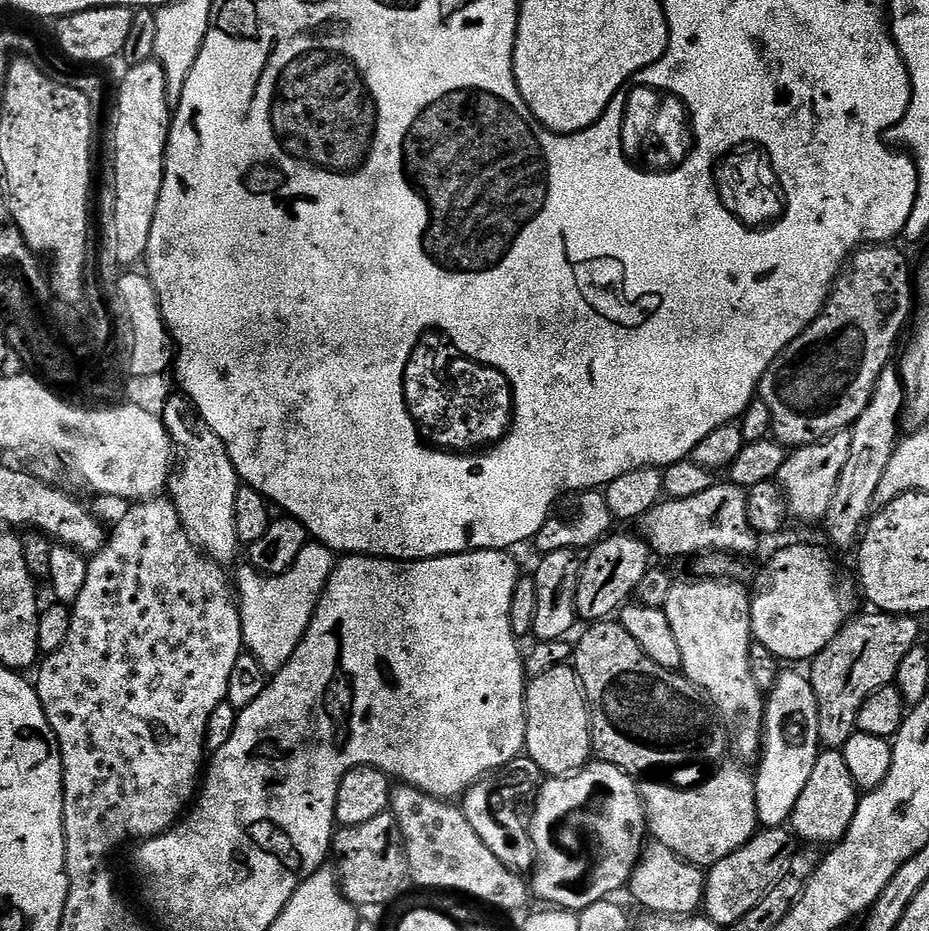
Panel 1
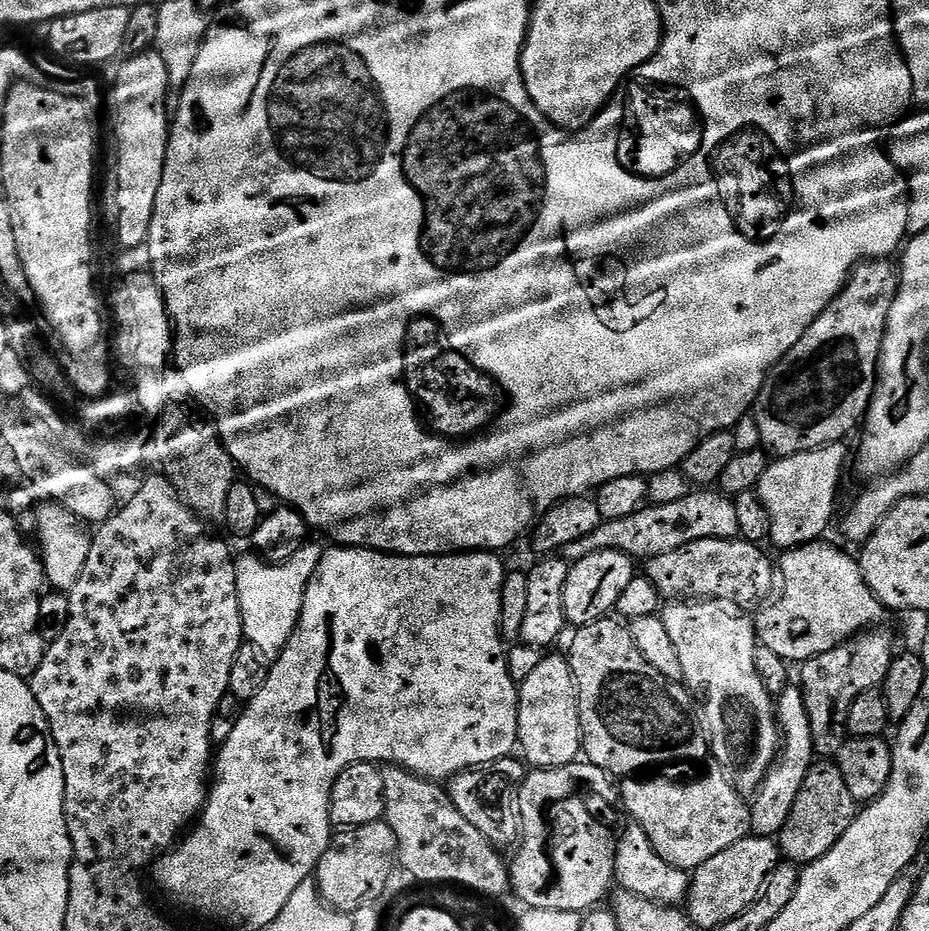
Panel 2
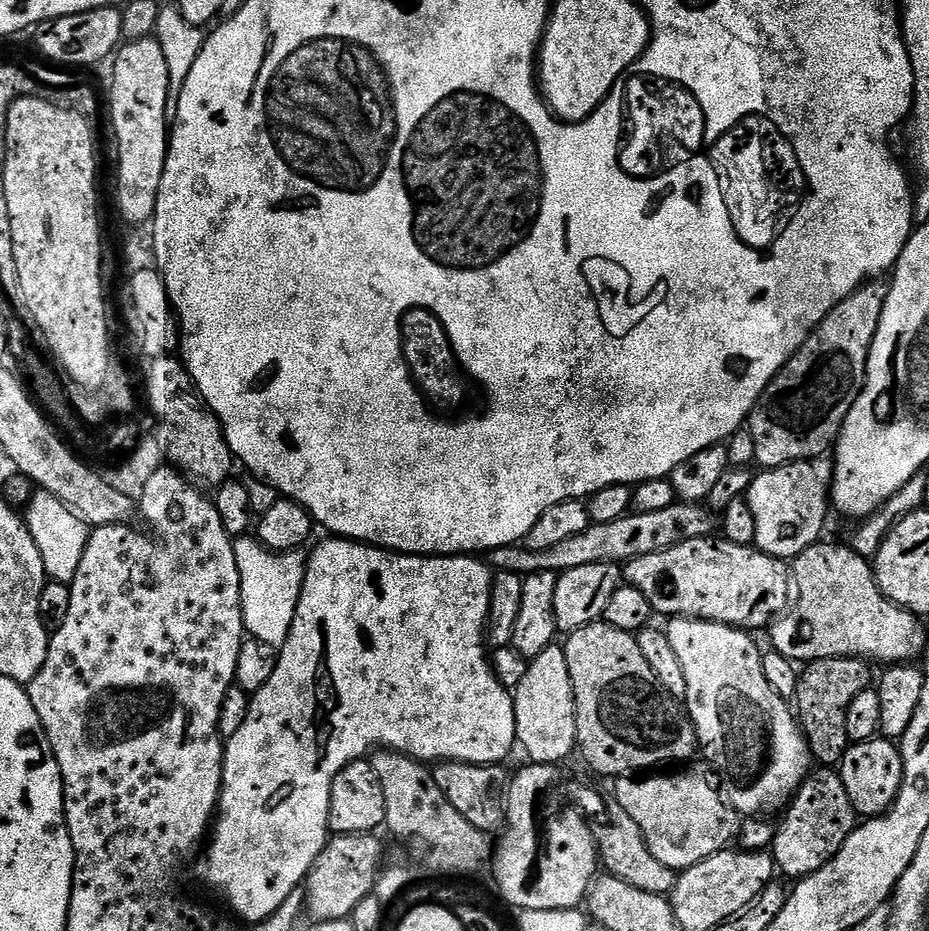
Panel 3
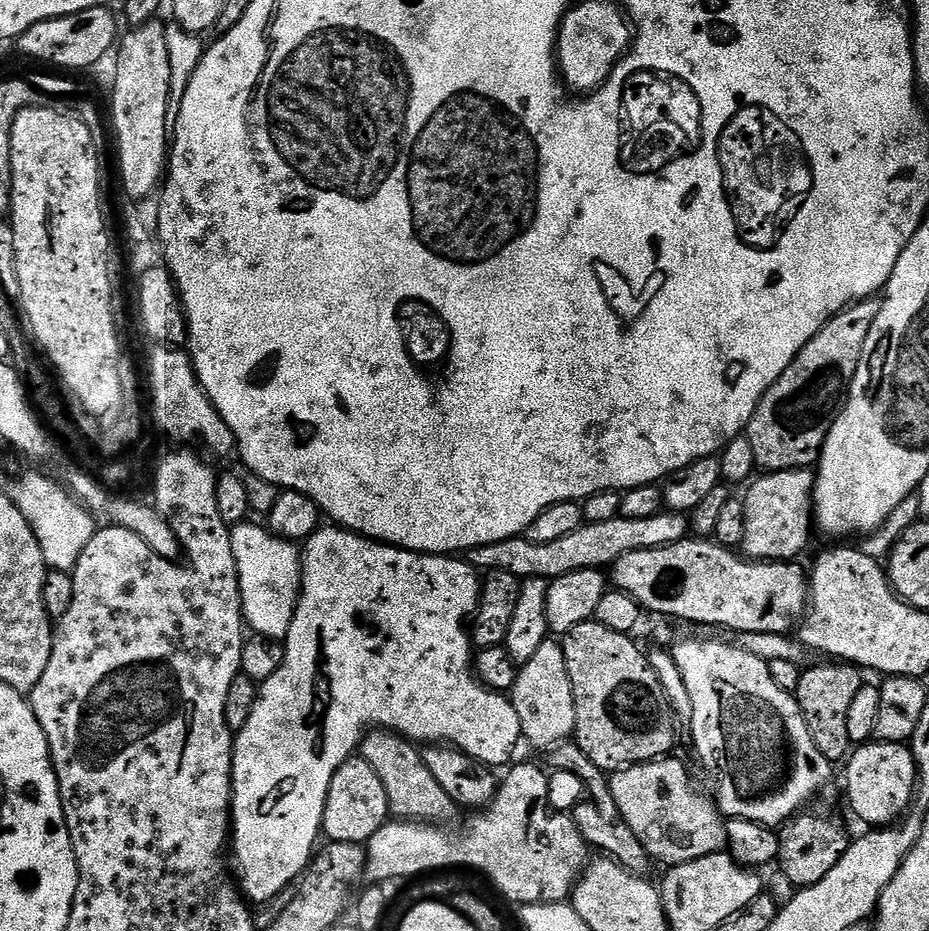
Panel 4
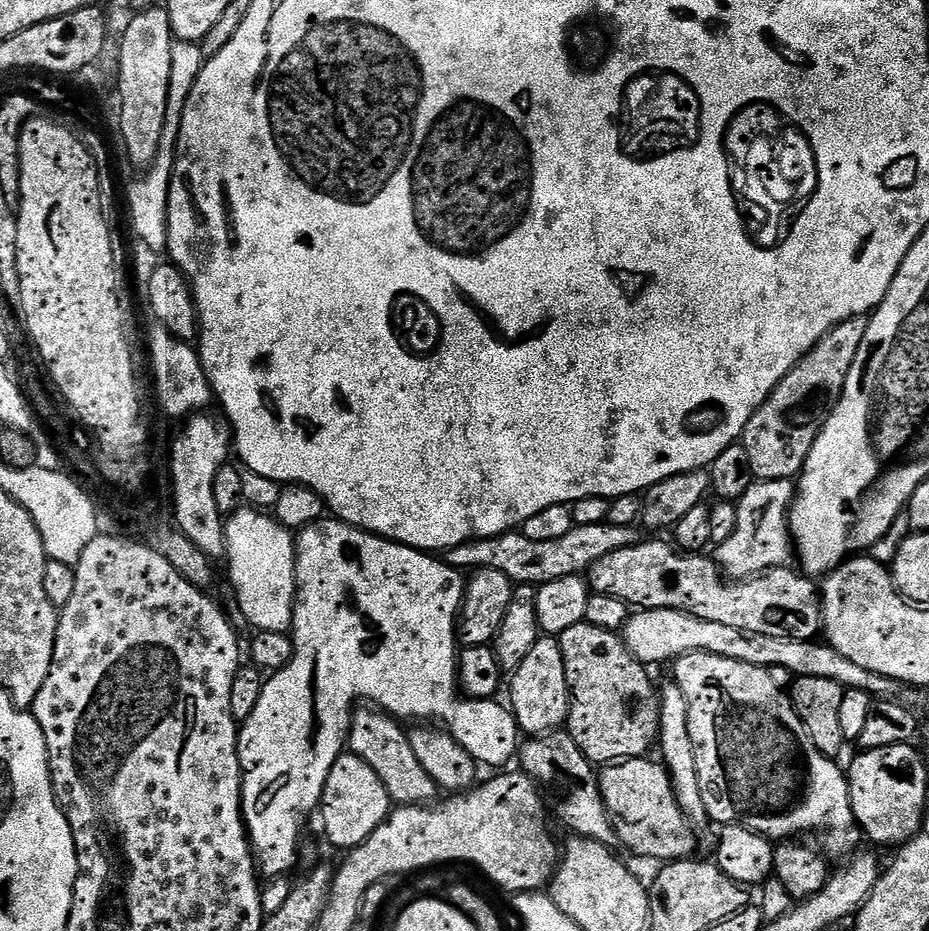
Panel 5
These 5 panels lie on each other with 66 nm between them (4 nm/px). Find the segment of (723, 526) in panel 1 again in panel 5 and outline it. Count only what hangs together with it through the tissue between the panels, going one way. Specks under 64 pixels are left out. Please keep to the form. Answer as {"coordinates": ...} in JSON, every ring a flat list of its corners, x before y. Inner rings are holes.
{"coordinates":[[605,522,594,526,576,526,570,530,570,534,565,534,555,542,530,542,530,538,511,531,492,540,470,540,462,546,450,548,446,553,446,563,451,568,461,570,502,570,502,574,506,574,516,584,539,586,546,582,554,582,554,578,587,573,588,569,594,566,594,562,598,562,598,558,606,558,606,554,614,554,614,550,641,543,642,536,636,531,635,527,614,526]]}

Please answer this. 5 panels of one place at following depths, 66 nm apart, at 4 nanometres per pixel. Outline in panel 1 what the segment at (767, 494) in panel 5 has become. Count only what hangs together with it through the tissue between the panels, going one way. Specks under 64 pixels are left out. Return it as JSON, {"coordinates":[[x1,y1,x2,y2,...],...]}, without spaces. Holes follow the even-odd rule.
{"coordinates":[[851,431,835,432,817,444,789,451,784,458,782,470,778,470,776,480,784,492,784,503,792,516,800,520,823,521,826,510,838,486,838,478,842,474,842,466,846,466,846,458,850,458]]}

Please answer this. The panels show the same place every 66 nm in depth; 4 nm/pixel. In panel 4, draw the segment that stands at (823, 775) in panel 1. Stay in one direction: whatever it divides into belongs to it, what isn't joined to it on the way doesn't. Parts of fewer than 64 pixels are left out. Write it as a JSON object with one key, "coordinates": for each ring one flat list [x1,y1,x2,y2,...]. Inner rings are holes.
{"coordinates":[[813,803,799,811,779,829,780,845,775,859,780,872,793,884,793,889,809,888,822,880,838,864,848,849,850,835,844,829,844,820,832,804]]}

